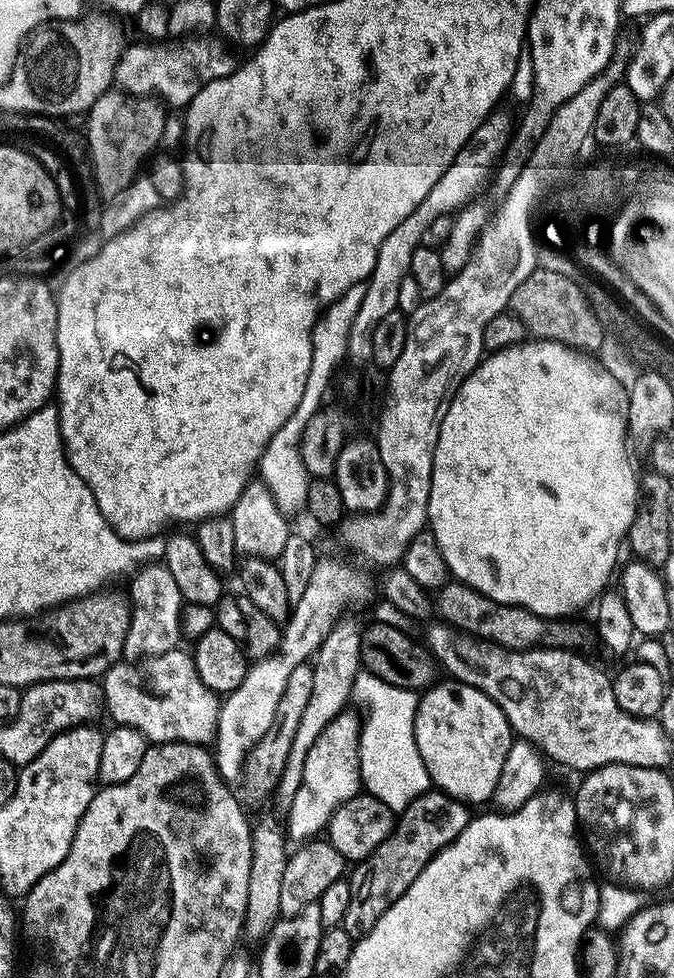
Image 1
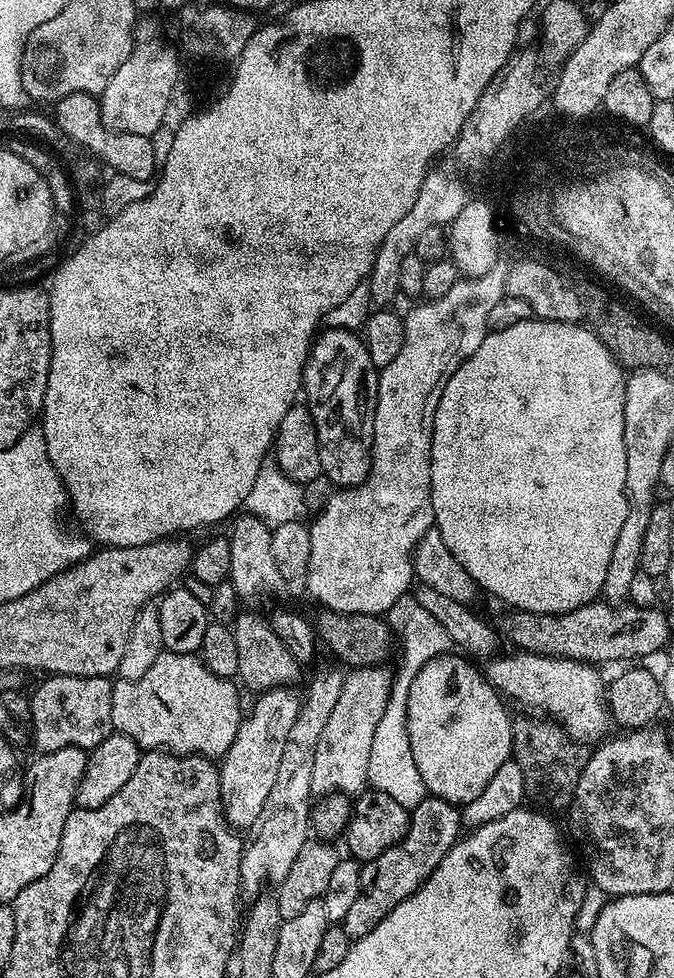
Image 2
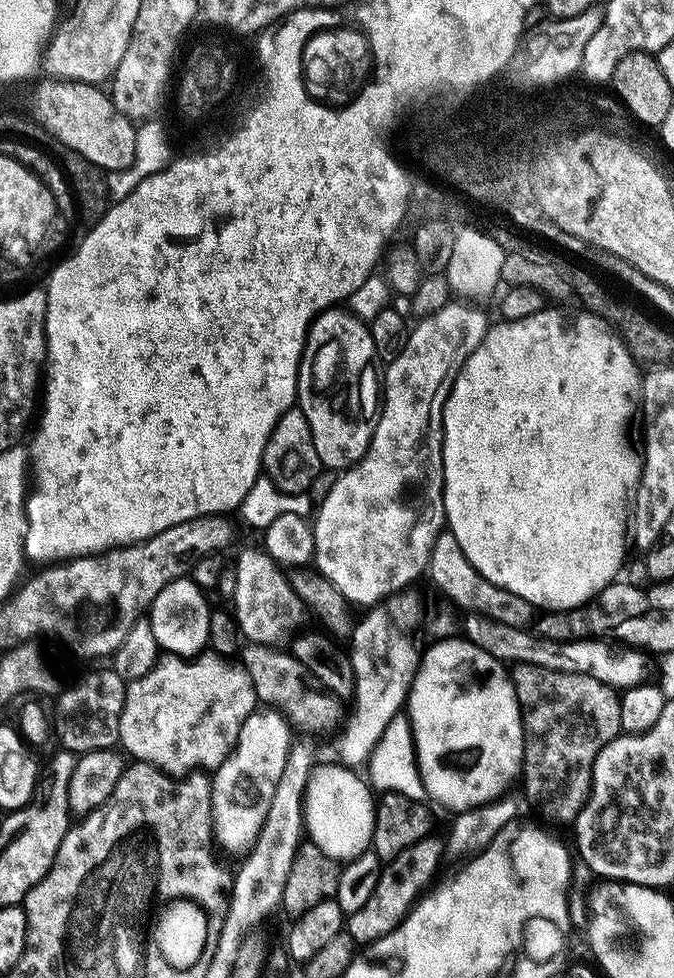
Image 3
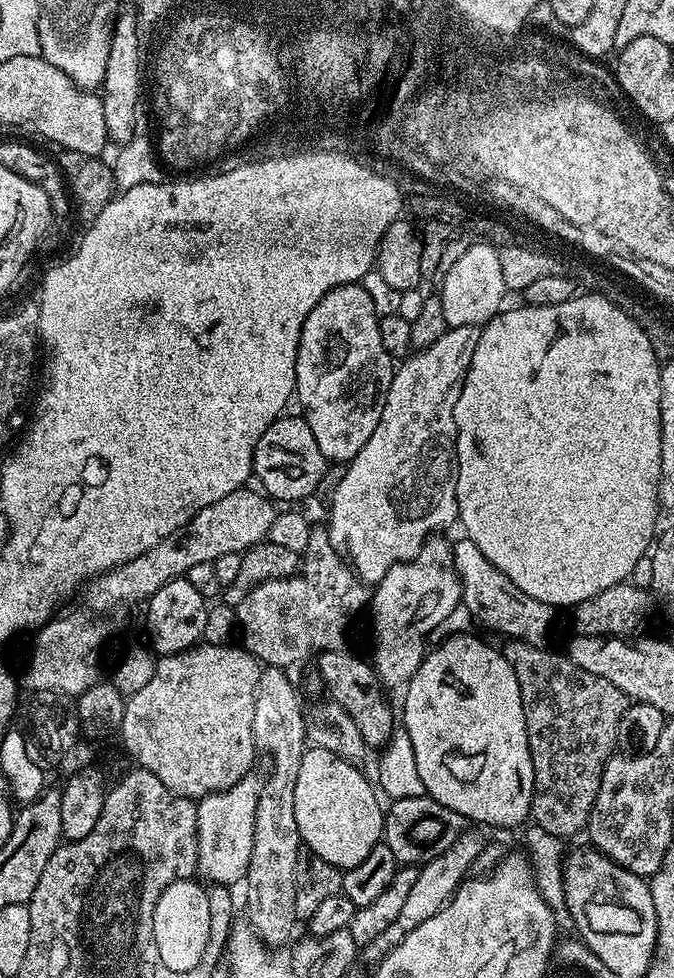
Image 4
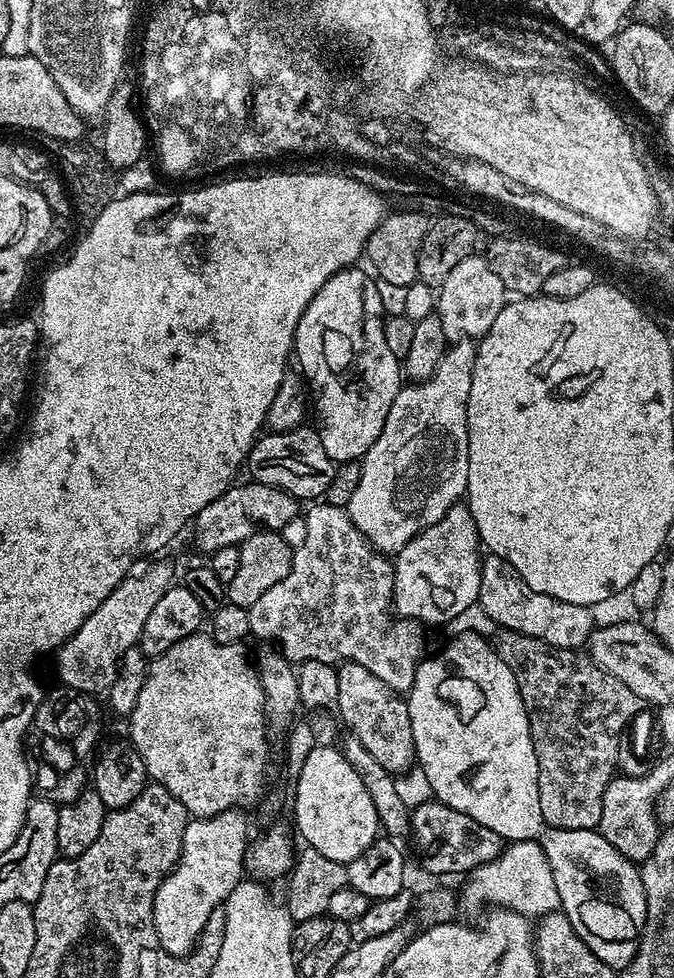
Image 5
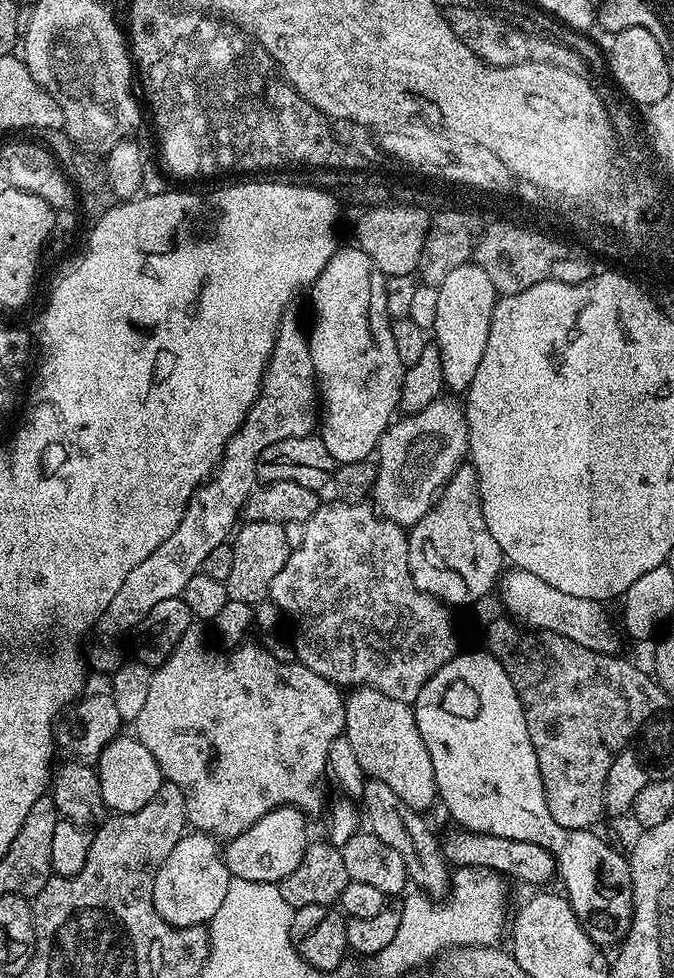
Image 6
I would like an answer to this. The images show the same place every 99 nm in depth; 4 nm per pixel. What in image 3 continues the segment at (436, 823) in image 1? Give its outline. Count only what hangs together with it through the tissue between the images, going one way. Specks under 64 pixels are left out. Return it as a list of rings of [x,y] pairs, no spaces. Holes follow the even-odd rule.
[[[436,838],[419,840],[409,848],[395,853],[394,858],[389,859],[381,869],[378,886],[374,888],[374,894],[370,894],[366,906],[357,912],[349,912],[346,916],[346,934],[358,946],[367,946],[378,942],[386,934],[403,922],[414,905],[421,899],[424,887],[432,880],[436,867],[440,864],[440,856],[445,855],[445,845]]]

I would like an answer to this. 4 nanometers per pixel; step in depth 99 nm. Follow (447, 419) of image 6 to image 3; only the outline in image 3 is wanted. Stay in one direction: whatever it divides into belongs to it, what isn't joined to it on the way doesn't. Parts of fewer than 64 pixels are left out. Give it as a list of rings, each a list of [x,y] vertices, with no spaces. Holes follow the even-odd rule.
[[[449,302],[444,308],[427,315],[420,325],[413,327],[408,333],[408,341],[402,350],[402,354],[398,354],[398,358],[394,358],[387,365],[388,373],[385,371],[382,376],[382,407],[379,409],[376,417],[376,429],[372,435],[372,441],[368,447],[368,452],[360,461],[353,464],[351,468],[341,471],[340,476],[332,484],[332,489],[324,496],[324,501],[319,501],[318,511],[314,516],[314,542],[316,543],[316,555],[314,557],[315,567],[318,569],[319,575],[329,580],[333,586],[345,597],[349,605],[364,604],[363,606],[373,606],[381,603],[385,597],[400,589],[405,589],[408,585],[416,580],[420,575],[425,575],[428,568],[428,559],[432,557],[432,547],[436,541],[436,537],[440,535],[445,527],[444,519],[444,407],[446,406],[446,398],[452,393],[454,382],[458,378],[458,374],[462,370],[462,366],[466,362],[466,358],[470,358],[470,354],[474,354],[474,350],[482,342],[482,338],[488,333],[490,320],[487,320],[480,312],[471,312],[463,303],[455,304]]]

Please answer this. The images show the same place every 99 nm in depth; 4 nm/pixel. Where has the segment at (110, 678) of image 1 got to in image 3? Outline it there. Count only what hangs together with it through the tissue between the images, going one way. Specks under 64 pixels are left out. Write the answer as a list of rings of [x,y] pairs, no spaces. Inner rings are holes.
[[[201,654],[187,660],[182,656],[161,655],[150,674],[127,681],[125,706],[121,714],[119,743],[133,761],[153,764],[173,778],[184,778],[197,770],[215,770],[224,765],[240,737],[242,726],[257,707],[256,692],[243,663],[227,656]]]

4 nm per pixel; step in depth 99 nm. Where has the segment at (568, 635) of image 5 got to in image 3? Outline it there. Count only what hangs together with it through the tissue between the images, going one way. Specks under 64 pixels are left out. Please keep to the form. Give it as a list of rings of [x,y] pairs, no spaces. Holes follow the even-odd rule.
[[[444,530],[436,537],[432,547],[432,557],[428,559],[428,568],[430,576],[432,572],[433,582],[458,607],[465,608],[463,610],[465,613],[485,616],[494,622],[504,622],[506,626],[515,628],[528,628],[533,623],[534,609],[531,604],[526,602],[526,598],[518,598],[518,594],[510,594],[510,590],[506,590],[502,586],[494,586],[494,582],[482,578],[482,574],[478,574],[478,570],[474,570],[474,566],[466,558],[466,554],[462,554],[462,546],[458,546],[458,538],[454,538],[452,532]]]

